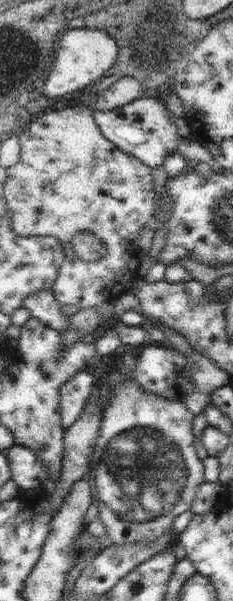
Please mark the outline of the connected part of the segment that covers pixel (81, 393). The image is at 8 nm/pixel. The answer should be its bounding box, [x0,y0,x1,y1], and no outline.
[60,370,96,431]

